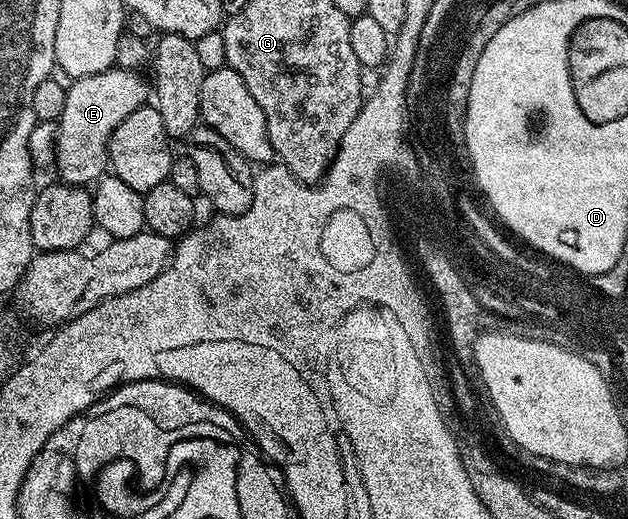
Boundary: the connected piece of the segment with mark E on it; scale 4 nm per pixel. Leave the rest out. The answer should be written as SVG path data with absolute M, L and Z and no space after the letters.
M113 68L94 76L77 78L71 83L72 86L67 87L66 104L58 119L54 163L54 171L61 183L87 187L105 177L109 169L108 141L114 128L118 128L130 112L149 101L150 86L144 83L142 75L135 70Z

